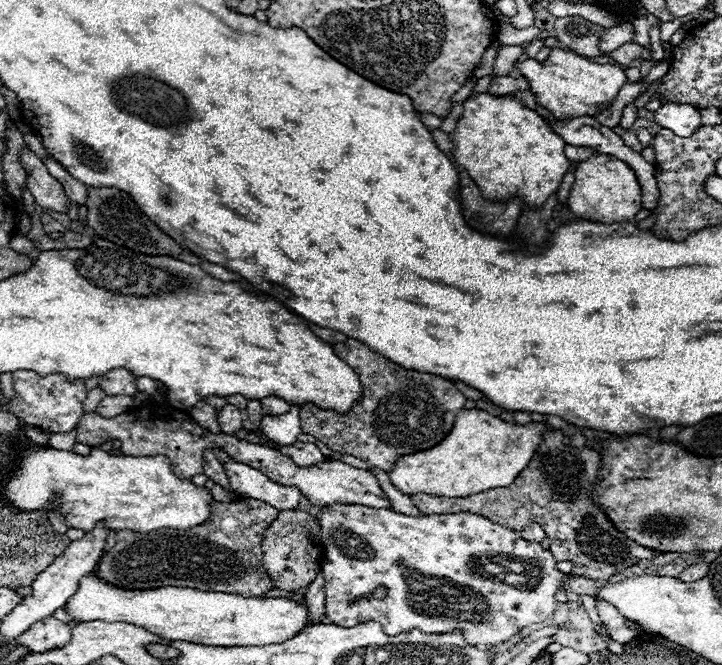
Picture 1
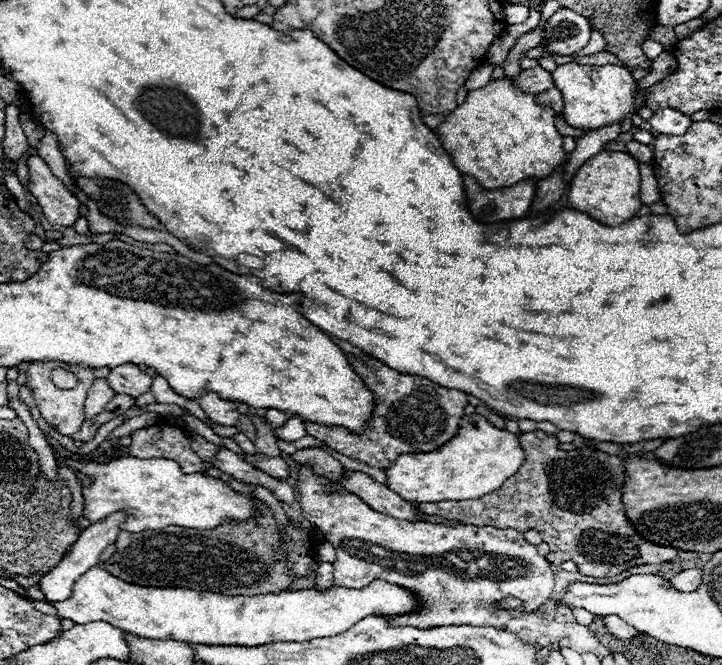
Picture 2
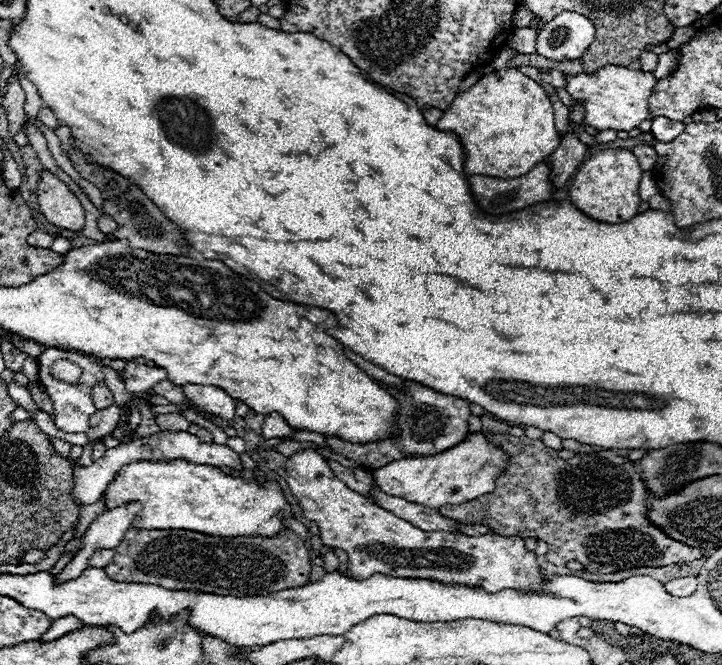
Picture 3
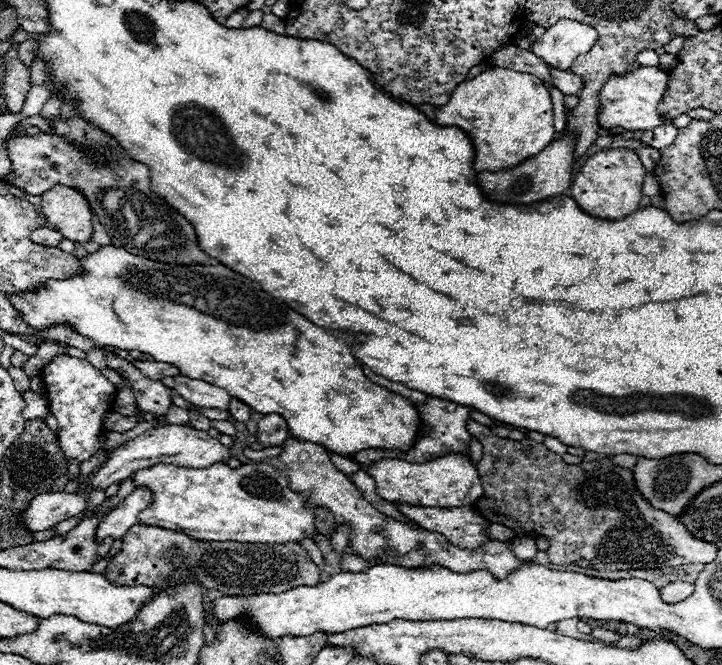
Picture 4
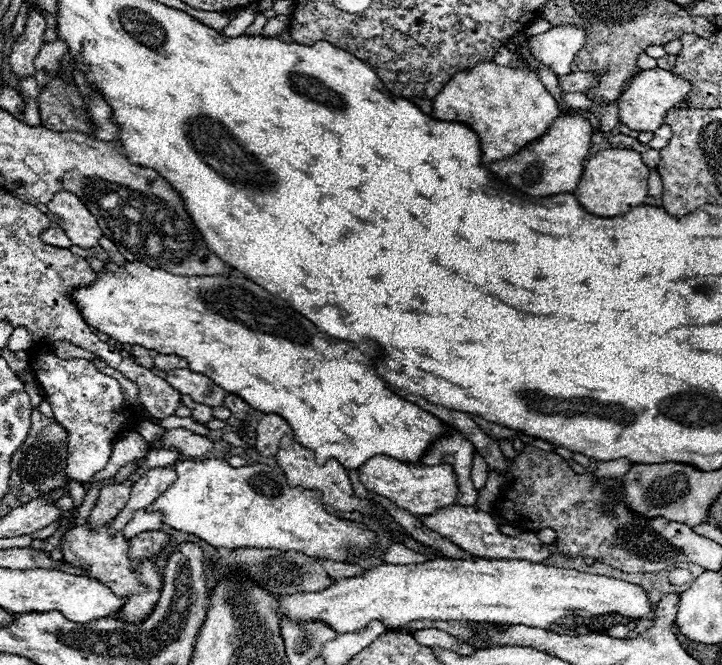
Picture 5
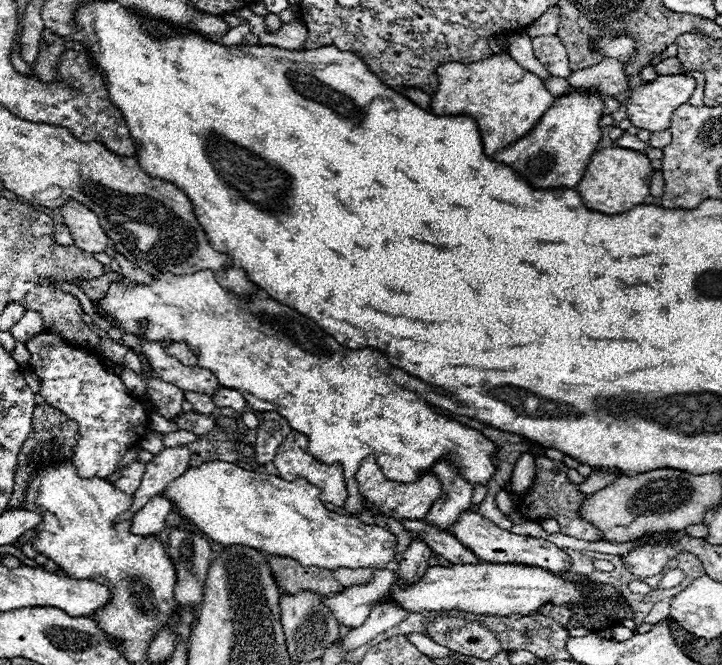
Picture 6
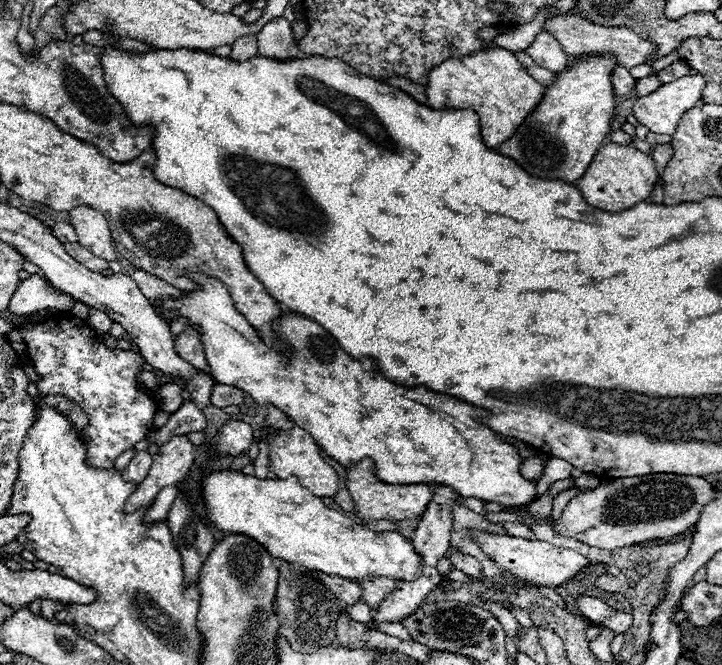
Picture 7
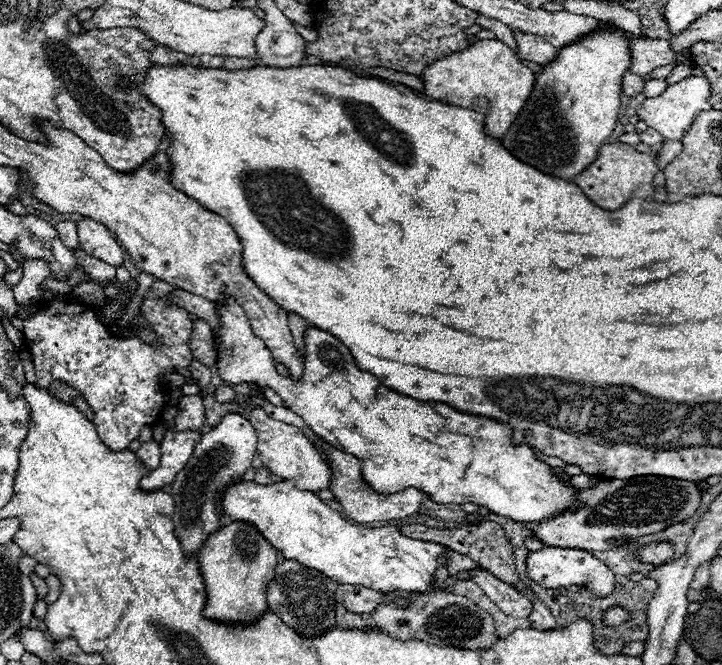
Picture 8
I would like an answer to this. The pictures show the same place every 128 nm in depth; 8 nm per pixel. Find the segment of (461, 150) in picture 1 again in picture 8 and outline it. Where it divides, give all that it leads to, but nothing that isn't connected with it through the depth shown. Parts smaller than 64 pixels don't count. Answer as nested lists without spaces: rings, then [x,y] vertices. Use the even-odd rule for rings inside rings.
[[[478,40],[462,52],[454,52],[432,62],[422,72],[422,80],[426,96],[484,114],[488,136],[500,138],[526,104],[534,86],[534,72],[524,66],[512,48],[502,40]]]

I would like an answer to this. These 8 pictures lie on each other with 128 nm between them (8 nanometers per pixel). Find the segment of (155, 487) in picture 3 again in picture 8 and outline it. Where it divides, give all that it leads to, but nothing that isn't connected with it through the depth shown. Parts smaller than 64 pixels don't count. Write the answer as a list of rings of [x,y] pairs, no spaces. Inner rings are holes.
[[[282,480],[272,486],[260,486],[254,482],[240,482],[228,488],[222,496],[222,512],[232,516],[234,522],[250,522],[254,524],[260,534],[268,542],[272,542],[274,548],[282,550],[286,560],[296,560],[308,568],[316,568],[336,580],[338,584],[360,584],[370,590],[378,592],[392,592],[392,590],[402,590],[402,592],[436,592],[444,590],[442,586],[434,586],[434,572],[438,568],[438,556],[444,556],[448,562],[448,548],[436,542],[424,542],[424,540],[414,540],[408,538],[400,532],[400,526],[382,526],[382,528],[366,528],[366,525],[356,524],[344,520],[336,510],[326,506],[316,494],[310,490],[298,490],[294,482]]]

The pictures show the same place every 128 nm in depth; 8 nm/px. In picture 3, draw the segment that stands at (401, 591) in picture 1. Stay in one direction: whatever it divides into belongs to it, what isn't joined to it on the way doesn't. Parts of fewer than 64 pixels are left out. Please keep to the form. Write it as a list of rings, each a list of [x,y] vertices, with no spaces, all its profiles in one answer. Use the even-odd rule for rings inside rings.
[[[300,450],[286,462],[286,482],[298,500],[304,518],[318,522],[320,540],[344,550],[350,558],[350,576],[364,580],[376,572],[404,578],[432,578],[482,586],[486,592],[504,588],[532,592],[542,582],[536,554],[524,548],[520,536],[464,536],[450,532],[424,532],[392,512],[372,504],[334,476],[318,450]]]

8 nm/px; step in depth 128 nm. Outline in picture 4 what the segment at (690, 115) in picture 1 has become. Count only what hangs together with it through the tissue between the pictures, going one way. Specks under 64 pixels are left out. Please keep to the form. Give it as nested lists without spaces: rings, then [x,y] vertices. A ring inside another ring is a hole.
[[[660,124],[660,126],[656,126],[652,132],[654,132],[654,140],[650,142],[650,146],[660,150],[660,148],[666,148],[668,144],[672,144],[672,142],[676,140],[678,128],[674,128],[674,126],[670,126],[670,124]]]

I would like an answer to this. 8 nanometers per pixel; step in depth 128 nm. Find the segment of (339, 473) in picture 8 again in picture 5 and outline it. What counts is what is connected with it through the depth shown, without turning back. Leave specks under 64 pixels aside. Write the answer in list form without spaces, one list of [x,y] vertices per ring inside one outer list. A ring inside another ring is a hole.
[[[372,456],[358,468],[360,482],[374,494],[384,496],[404,508],[414,516],[428,516],[444,506],[456,502],[456,476],[454,470],[446,464],[442,466],[420,466],[420,464],[404,464],[390,456]]]

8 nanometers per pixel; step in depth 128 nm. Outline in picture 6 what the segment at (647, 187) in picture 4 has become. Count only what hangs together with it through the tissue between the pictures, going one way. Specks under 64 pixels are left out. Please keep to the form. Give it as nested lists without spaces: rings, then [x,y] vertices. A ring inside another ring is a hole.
[[[656,170],[656,172],[652,174],[652,182],[650,182],[650,196],[660,198],[662,192],[664,192],[664,178],[662,178],[662,172]]]

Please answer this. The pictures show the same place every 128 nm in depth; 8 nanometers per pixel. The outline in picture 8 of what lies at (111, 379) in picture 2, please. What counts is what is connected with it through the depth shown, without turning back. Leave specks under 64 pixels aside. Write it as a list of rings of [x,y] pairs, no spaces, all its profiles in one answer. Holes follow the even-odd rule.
[[[196,320],[194,322],[194,332],[192,332],[190,340],[190,349],[193,358],[204,362],[206,366],[212,366],[216,362],[214,345],[212,328],[204,320]]]

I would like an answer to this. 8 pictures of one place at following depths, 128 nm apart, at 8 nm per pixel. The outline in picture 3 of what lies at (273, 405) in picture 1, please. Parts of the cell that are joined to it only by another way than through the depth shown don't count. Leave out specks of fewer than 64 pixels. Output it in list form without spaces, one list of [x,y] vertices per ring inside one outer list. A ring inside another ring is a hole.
[[[276,412],[268,414],[264,424],[262,424],[264,440],[270,440],[270,438],[288,438],[292,432],[294,432],[294,428],[288,426],[288,422],[280,414],[276,414]]]

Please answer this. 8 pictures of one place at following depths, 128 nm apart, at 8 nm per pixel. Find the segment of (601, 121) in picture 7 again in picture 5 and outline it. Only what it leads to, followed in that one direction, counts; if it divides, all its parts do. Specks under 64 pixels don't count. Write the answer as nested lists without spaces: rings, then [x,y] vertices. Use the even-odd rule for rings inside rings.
[[[562,112],[558,120],[552,122],[552,126],[544,136],[536,138],[532,144],[526,144],[514,156],[488,164],[488,170],[496,174],[500,180],[504,180],[506,184],[514,186],[516,190],[528,196],[550,196],[558,192],[574,192],[574,188],[578,186],[578,180],[582,178],[586,154],[592,144],[592,134],[594,134],[594,128],[584,116]]]

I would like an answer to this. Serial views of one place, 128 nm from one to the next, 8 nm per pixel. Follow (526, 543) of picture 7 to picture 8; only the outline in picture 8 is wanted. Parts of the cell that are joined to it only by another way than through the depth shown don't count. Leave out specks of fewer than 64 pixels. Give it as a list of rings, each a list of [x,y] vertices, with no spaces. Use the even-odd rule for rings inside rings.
[[[544,546],[538,552],[530,552],[528,556],[528,576],[540,584],[542,588],[566,588],[566,586],[580,586],[588,588],[596,596],[610,596],[614,592],[614,572],[598,560],[594,554],[584,552],[584,550],[574,550],[574,548],[554,548],[554,546]]]

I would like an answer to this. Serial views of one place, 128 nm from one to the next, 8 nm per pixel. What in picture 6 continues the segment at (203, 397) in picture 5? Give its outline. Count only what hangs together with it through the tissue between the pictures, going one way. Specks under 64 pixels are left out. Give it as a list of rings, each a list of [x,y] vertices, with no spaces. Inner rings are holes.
[[[140,336],[138,340],[140,340],[146,360],[152,366],[154,376],[162,378],[164,382],[176,384],[180,390],[204,392],[208,396],[214,394],[218,380],[214,378],[214,374],[210,370],[198,368],[198,366],[184,366],[182,362],[178,362],[176,358],[172,358],[164,352],[162,342],[150,342],[144,336]]]

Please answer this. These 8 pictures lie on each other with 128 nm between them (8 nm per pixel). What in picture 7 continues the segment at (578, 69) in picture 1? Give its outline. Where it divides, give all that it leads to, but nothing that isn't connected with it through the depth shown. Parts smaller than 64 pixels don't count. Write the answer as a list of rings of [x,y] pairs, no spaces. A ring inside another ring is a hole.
[[[700,74],[682,76],[670,84],[662,84],[656,92],[642,96],[634,102],[632,112],[642,126],[656,134],[672,136],[682,114],[702,100],[706,82]]]

